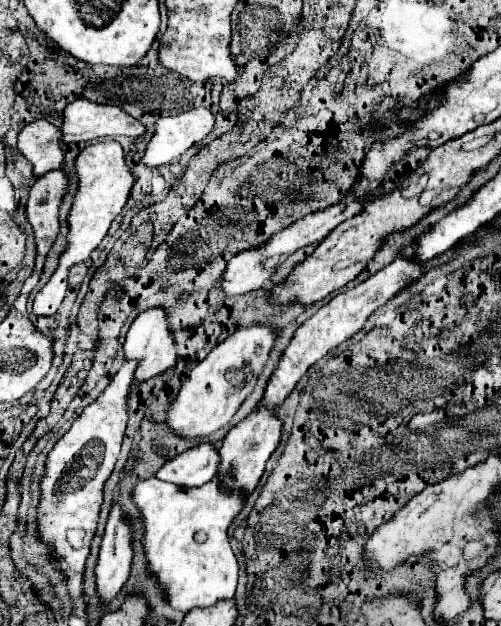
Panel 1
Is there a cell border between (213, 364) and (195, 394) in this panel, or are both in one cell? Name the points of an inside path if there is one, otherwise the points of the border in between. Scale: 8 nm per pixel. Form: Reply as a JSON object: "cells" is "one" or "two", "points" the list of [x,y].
{"cells":"one","points":[[202,377]]}

